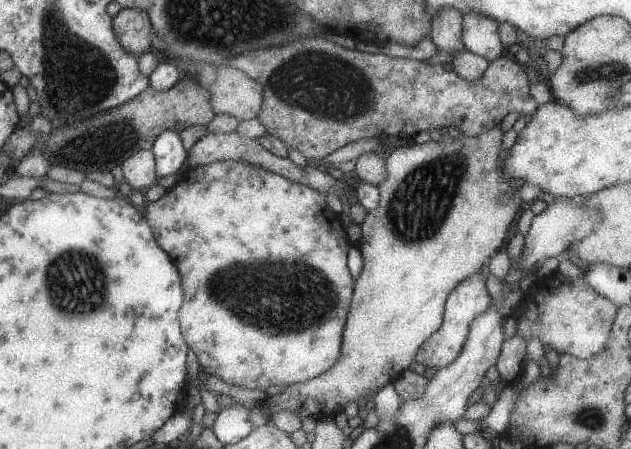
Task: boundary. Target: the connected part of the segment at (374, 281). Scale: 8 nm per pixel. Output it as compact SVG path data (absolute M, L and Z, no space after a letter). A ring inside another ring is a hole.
M496 125L478 136L460 133L456 138L446 130L442 133L438 142L431 139L424 144L396 147L386 155L388 178L379 186L378 208L369 210L360 224L362 237L357 245L362 252L364 266L356 280L341 356L332 368L316 378L287 386L280 394L267 395L259 407L270 421L282 410L292 410L299 418L334 417L364 396L368 396L367 400L374 398L378 390L393 383L405 370L413 368L421 346L444 324L445 304L450 293L466 278L481 272L482 264L502 246L520 206L520 196L516 196L509 180L502 178L503 168L498 166L504 130ZM506 196L510 196L508 204L502 202Z

